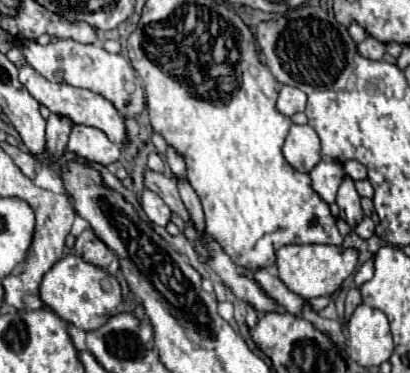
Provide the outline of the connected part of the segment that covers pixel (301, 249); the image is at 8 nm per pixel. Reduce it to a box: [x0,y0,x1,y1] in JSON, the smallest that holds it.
[276,245,358,299]

